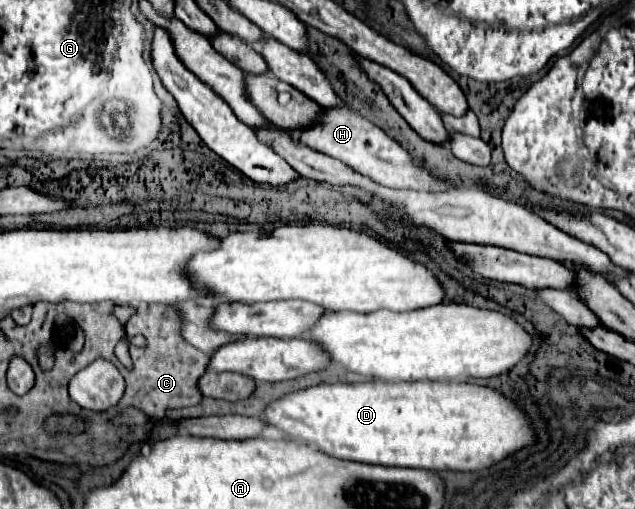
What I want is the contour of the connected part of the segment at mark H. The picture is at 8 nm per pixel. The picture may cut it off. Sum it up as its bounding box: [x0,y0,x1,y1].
[299,106,451,192]

